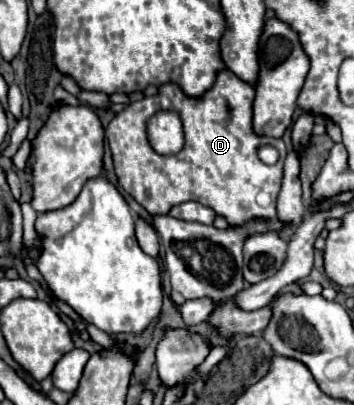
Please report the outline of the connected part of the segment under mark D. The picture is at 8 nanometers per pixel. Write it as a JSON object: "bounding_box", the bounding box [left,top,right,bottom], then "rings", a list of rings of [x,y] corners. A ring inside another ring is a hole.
{"bounding_box":[106,68,286,226],"rings":[[[222,68],[216,74],[214,86],[208,88],[198,98],[186,96],[178,84],[166,82],[158,88],[158,94],[128,104],[118,116],[114,116],[114,120],[106,128],[106,138],[112,150],[114,172],[116,172],[118,184],[154,216],[168,214],[170,208],[180,202],[196,200],[212,208],[216,214],[224,216],[228,224],[232,226],[238,226],[240,222],[246,222],[248,218],[274,218],[276,196],[280,192],[280,182],[282,182],[282,166],[286,158],[286,144],[276,138],[260,138],[252,132],[252,98],[254,98],[254,86],[240,80],[232,70]],[[162,110],[176,112],[182,120],[184,148],[178,154],[162,156],[148,142],[148,120],[156,112],[162,112]],[[262,146],[274,146],[280,152],[280,158],[276,164],[268,166],[258,158],[258,150]]]}

